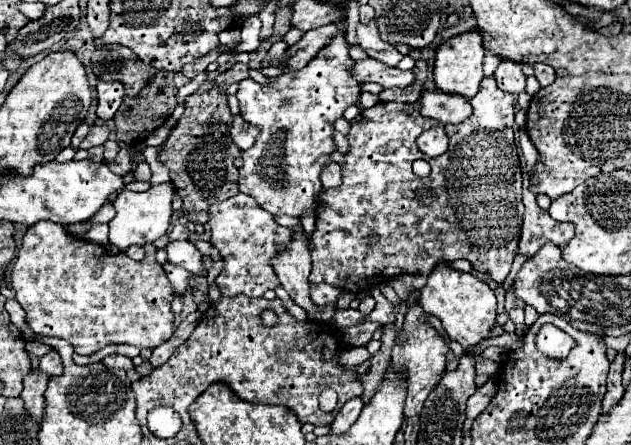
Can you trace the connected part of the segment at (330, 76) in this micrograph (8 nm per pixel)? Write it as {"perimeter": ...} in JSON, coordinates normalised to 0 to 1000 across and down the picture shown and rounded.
{"perimeter":[[[536,56],[536,74],[526,92],[498,124],[498,133],[475,160],[450,164],[428,178],[425,191],[412,191],[403,178],[387,178],[377,191],[377,227],[380,227],[380,258],[396,281],[412,290],[406,321],[387,339],[387,375],[380,380],[380,429],[403,443],[406,456],[431,483],[460,483],[475,488],[482,474],[501,470],[501,434],[507,429],[507,384],[523,362],[523,344],[532,339],[526,299],[529,272],[542,263],[552,236],[564,231],[571,213],[571,187],[558,173],[558,133],[552,124],[552,97],[545,88],[545,56]]]}

